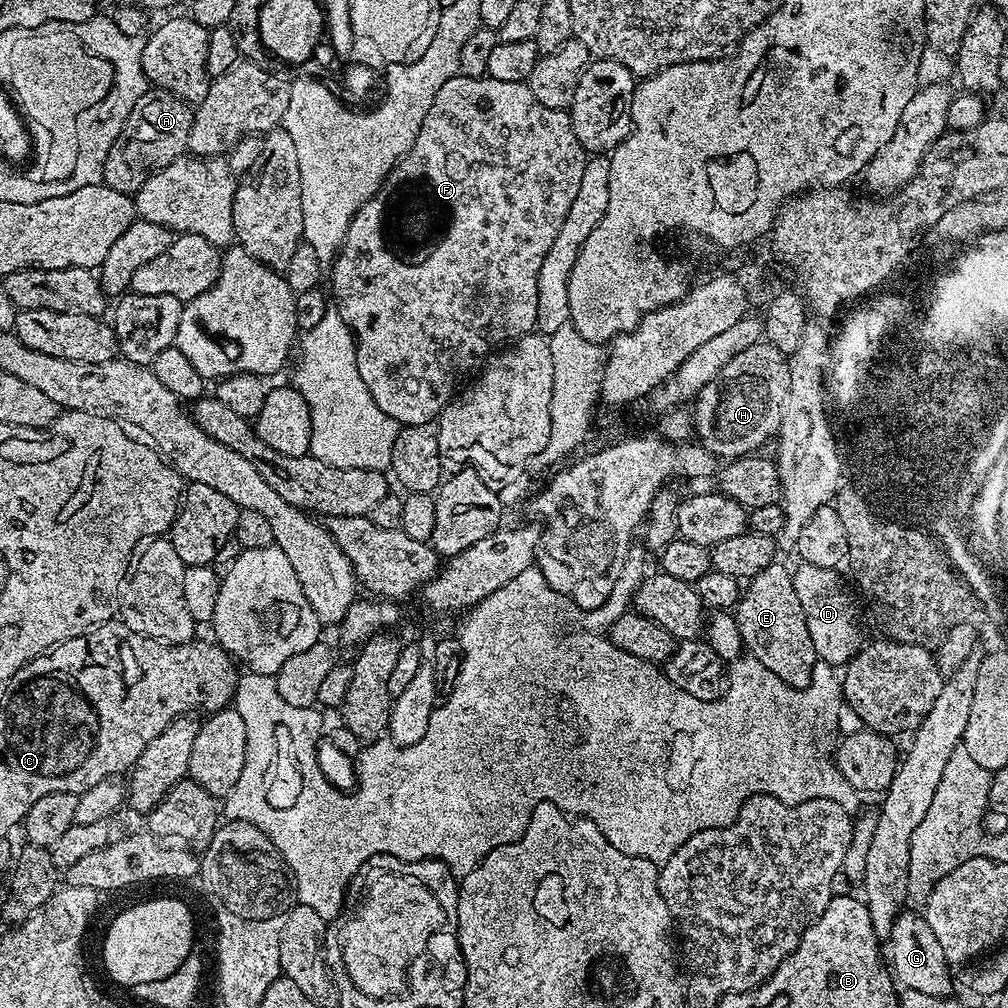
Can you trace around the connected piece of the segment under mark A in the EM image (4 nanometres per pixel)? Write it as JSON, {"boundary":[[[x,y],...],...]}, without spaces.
{"boundary":[[[153,87],[144,92],[142,98],[134,102],[134,110],[130,110],[123,132],[118,134],[106,154],[106,162],[102,166],[103,183],[119,192],[134,194],[152,173],[180,159],[188,152],[193,111],[193,105],[187,100],[164,88]]]}

